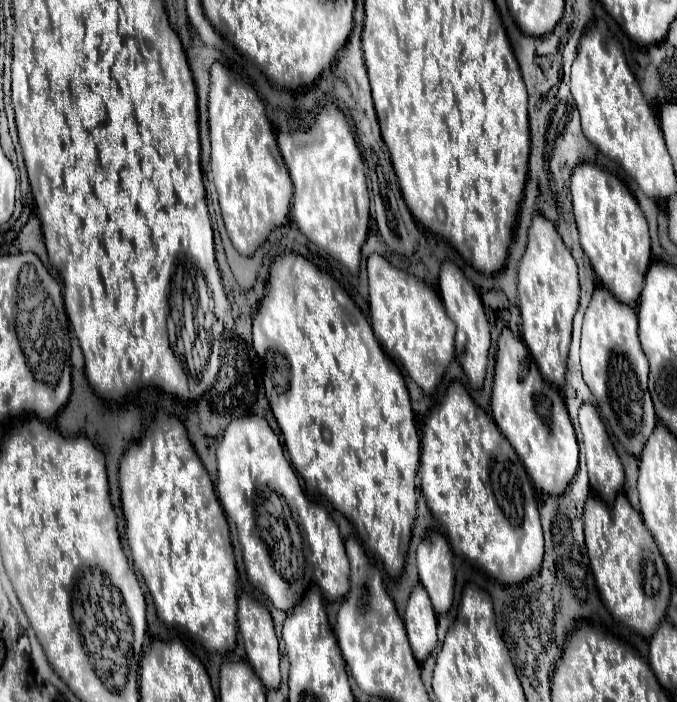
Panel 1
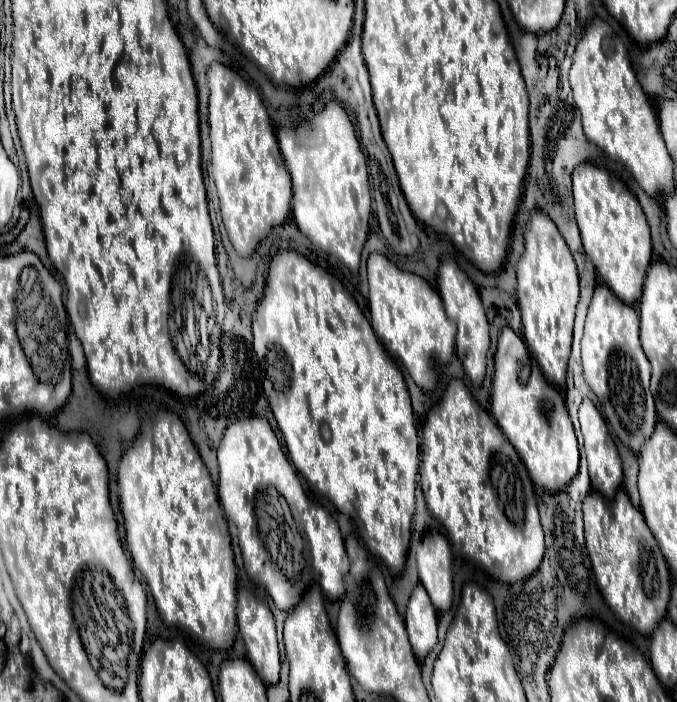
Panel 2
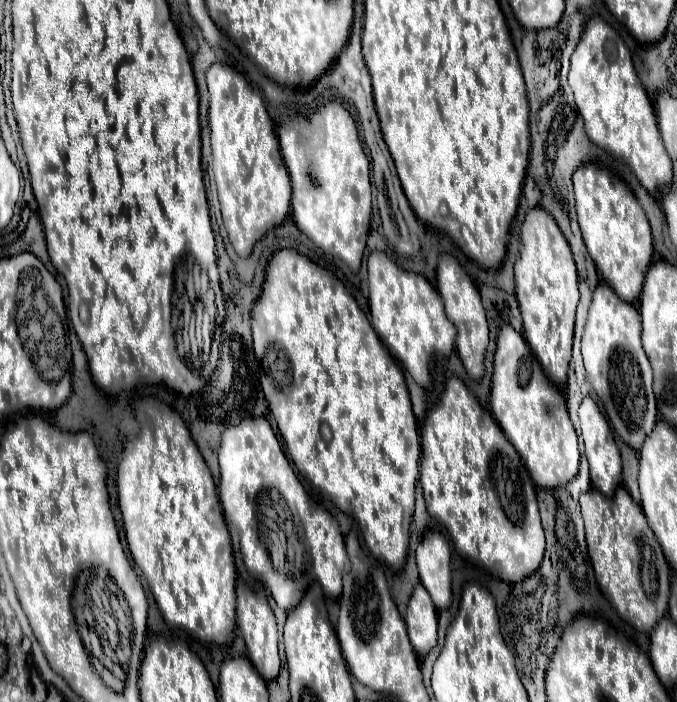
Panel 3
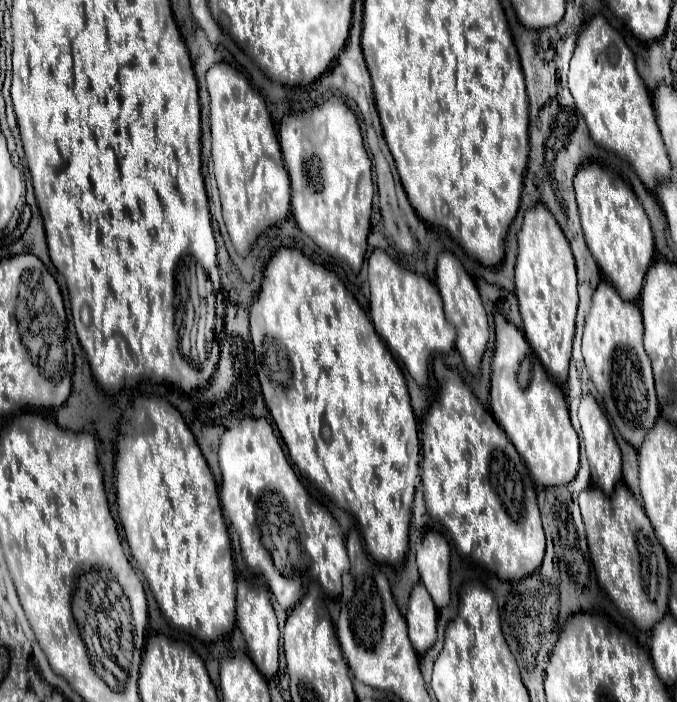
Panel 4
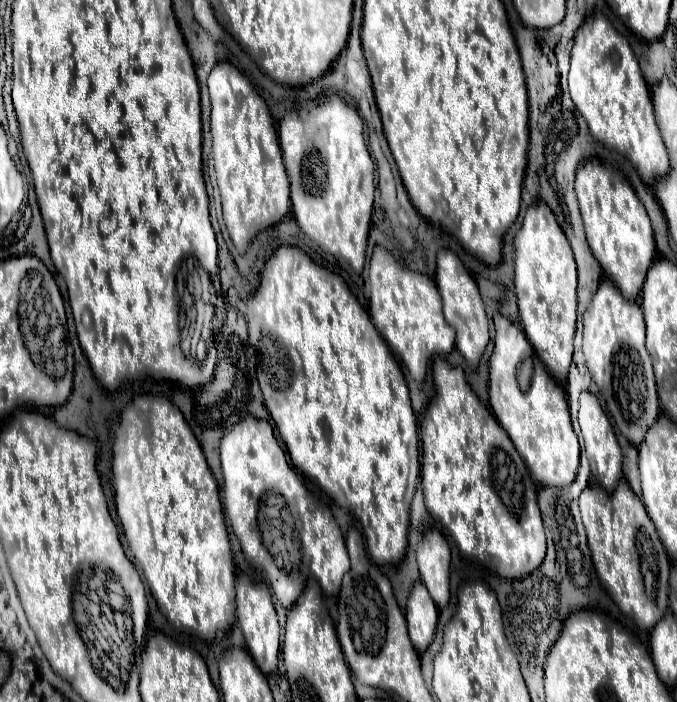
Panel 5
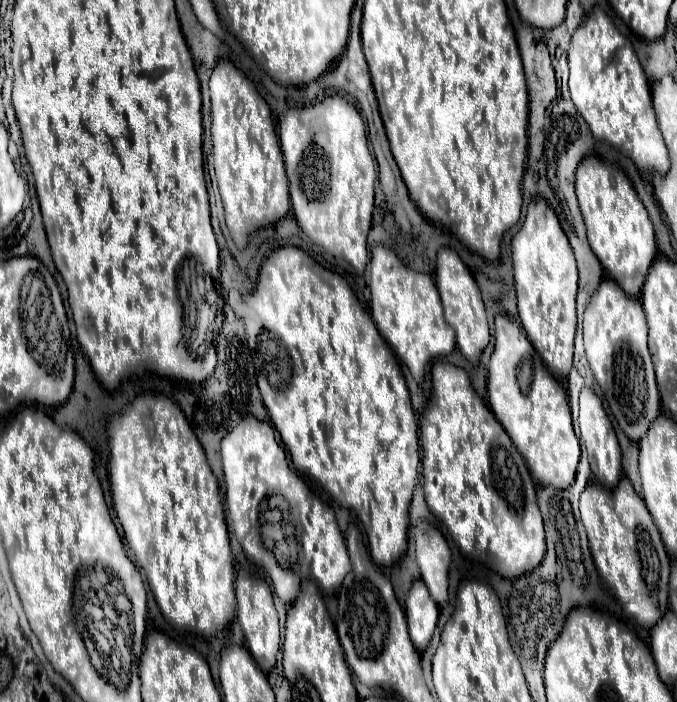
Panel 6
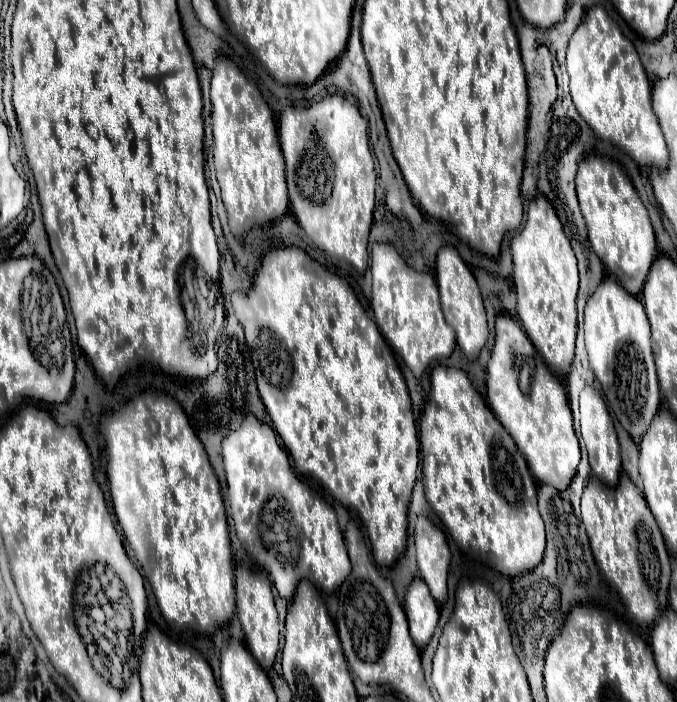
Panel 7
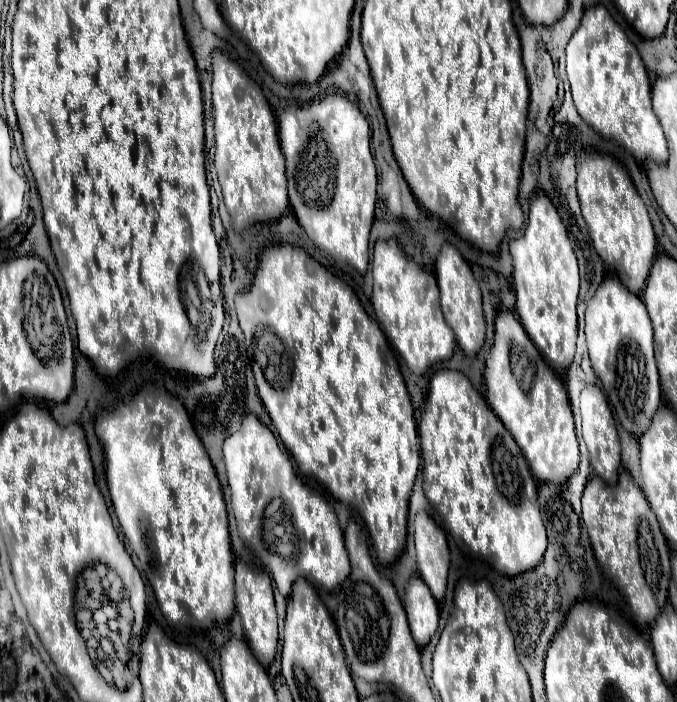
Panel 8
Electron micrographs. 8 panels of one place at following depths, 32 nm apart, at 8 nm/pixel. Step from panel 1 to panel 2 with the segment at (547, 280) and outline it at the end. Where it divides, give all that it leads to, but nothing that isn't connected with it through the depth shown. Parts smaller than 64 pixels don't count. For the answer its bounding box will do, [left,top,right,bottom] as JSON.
[516,212,578,388]

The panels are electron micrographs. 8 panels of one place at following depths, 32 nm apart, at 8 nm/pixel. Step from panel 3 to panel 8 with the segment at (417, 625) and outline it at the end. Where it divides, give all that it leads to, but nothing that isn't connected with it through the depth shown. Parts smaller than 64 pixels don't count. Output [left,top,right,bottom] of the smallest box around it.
[404,574,438,648]

